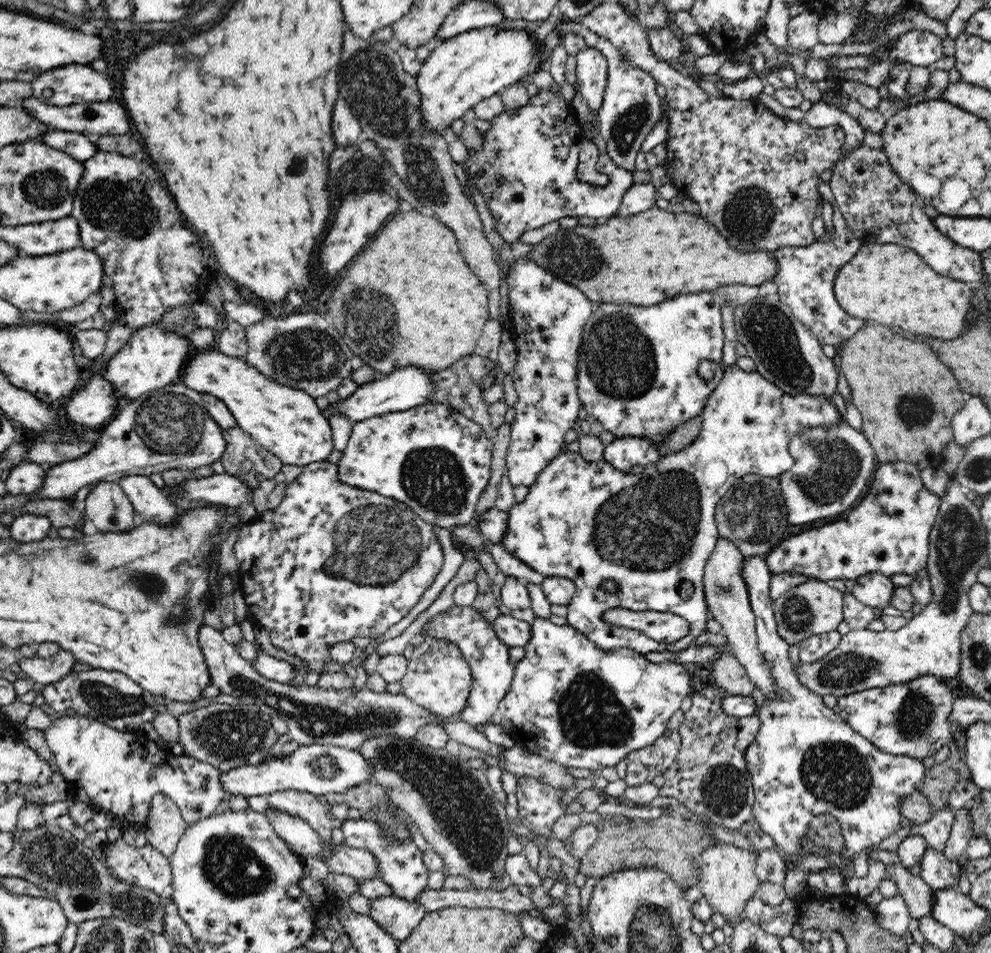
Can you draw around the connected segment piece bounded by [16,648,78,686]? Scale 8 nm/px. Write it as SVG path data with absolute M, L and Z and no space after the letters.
M61 648L54 656L48 658L18 656L16 663L22 668L22 675L26 679L46 686L73 674L72 668L74 664L78 664L78 659L72 656L70 651Z

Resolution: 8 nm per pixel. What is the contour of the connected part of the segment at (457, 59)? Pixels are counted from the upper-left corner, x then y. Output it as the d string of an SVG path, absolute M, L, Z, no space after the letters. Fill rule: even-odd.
M488 26L481 29L467 30L452 38L440 40L431 45L431 53L424 60L416 76L416 86L420 91L422 101L422 127L430 131L440 133L452 126L456 119L475 104L508 88L518 80L524 80L526 76L532 77L534 72L542 69L542 55L540 55L540 44L532 37L531 31L524 29L504 29L501 27Z

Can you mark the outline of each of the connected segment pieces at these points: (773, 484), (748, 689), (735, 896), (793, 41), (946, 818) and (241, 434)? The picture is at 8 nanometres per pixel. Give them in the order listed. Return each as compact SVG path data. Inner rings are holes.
M748 474L736 479L718 501L715 523L719 536L733 542L745 557L765 556L792 532L788 526L787 508L780 492L779 479Z
M724 648L719 657L711 664L714 668L712 680L718 687L726 690L732 696L752 696L755 685L730 650Z
M714 839L714 845L708 846L698 858L700 863L699 882L697 884L703 897L709 902L714 912L720 912L732 925L743 919L742 912L746 902L757 894L760 881L755 873L757 855L752 851L745 851L733 844L726 844Z
M810 10L790 18L787 44L795 51L812 50L818 44L819 20L820 15Z
M944 806L943 810L937 809L934 816L926 823L923 825L913 825L910 832L912 835L922 836L930 848L942 853L952 832L954 816L957 811L950 806Z
M236 426L230 429L222 429L222 435L226 439L226 452L220 458L227 474L236 476L246 483L250 489L255 490L262 480L274 479L282 471L283 462L269 450L260 446L248 433Z

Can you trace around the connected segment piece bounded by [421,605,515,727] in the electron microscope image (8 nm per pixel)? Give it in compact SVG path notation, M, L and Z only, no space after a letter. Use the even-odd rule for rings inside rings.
M452 605L443 613L433 616L421 630L426 639L445 638L453 642L463 654L464 660L469 664L473 676L472 689L464 711L455 719L466 722L472 727L478 724L486 725L494 716L500 702L510 691L515 664L510 662L510 650L494 631L494 625L487 622L483 613L471 606Z

